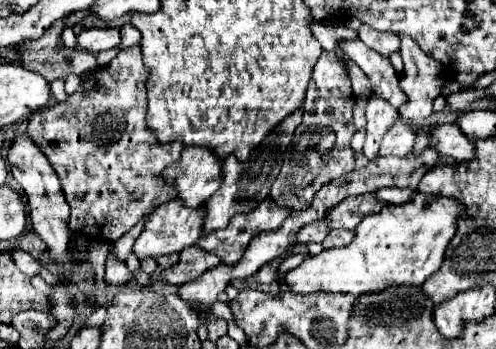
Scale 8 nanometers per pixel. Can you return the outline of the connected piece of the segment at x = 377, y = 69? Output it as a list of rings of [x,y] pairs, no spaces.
[[[341,40],[339,50],[343,52],[345,60],[353,60],[367,74],[373,96],[387,100],[395,108],[405,104],[407,98],[399,88],[399,74],[393,70],[387,58],[367,48],[361,40]]]

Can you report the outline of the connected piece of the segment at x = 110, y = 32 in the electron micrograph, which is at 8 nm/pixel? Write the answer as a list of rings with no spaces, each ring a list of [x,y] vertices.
[[[91,28],[91,30],[83,30],[77,36],[77,46],[91,54],[115,48],[119,46],[119,42],[121,42],[121,34],[117,28]]]

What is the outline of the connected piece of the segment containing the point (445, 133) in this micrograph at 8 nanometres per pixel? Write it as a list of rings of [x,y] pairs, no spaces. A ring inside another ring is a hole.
[[[441,124],[429,134],[429,146],[437,148],[439,154],[451,156],[457,162],[469,162],[475,158],[475,146],[467,140],[457,124]]]

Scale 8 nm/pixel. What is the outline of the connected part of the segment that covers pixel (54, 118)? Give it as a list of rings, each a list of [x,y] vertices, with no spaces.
[[[139,46],[123,48],[107,66],[93,70],[85,80],[81,80],[79,90],[77,90],[75,94],[67,96],[65,102],[55,102],[55,104],[51,104],[47,110],[41,110],[41,112],[37,112],[37,114],[31,114],[31,118],[29,118],[27,134],[37,142],[37,146],[43,150],[43,154],[49,158],[53,170],[57,172],[57,176],[59,176],[59,180],[61,180],[61,188],[63,188],[65,198],[67,198],[67,204],[69,204],[69,208],[71,208],[69,228],[71,228],[71,232],[77,234],[77,236],[113,244],[113,242],[119,240],[127,230],[131,230],[139,220],[147,218],[157,206],[161,206],[163,202],[169,202],[169,198],[157,198],[161,192],[167,190],[167,186],[165,186],[165,182],[161,180],[159,174],[161,174],[169,164],[175,164],[175,162],[179,160],[179,156],[181,156],[181,144],[169,144],[167,150],[147,150],[147,148],[145,148],[145,146],[151,146],[151,130],[145,126],[145,110],[147,110],[147,88],[145,88],[145,82],[147,82],[147,66],[143,66],[143,54],[141,54]]]

